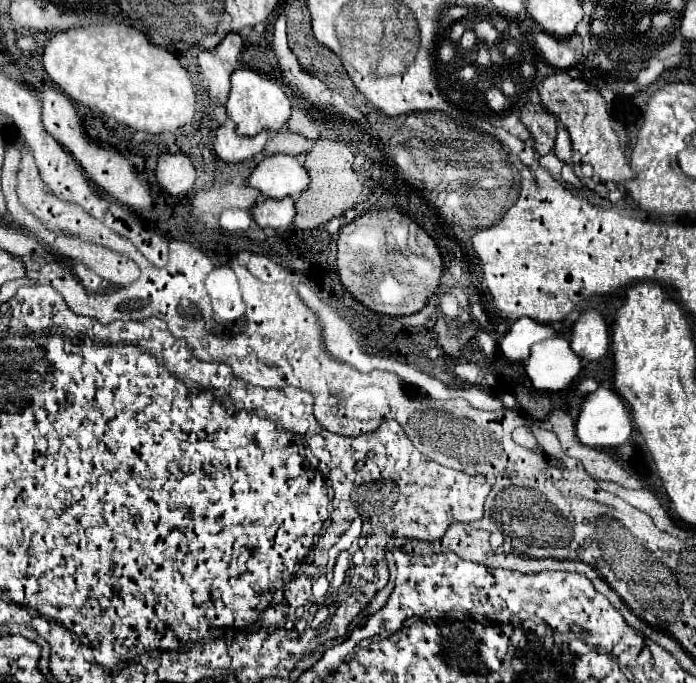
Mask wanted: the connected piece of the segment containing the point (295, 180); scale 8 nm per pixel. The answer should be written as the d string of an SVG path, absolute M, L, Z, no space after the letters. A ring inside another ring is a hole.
M268 155L252 171L248 185L272 199L290 195L296 199L310 183L308 169L294 155Z

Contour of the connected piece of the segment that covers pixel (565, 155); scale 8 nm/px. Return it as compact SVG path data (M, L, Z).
M558 123L558 137L556 137L554 153L564 163L572 163L572 143L570 143L570 135L568 135L568 131L566 131L566 127L562 123Z

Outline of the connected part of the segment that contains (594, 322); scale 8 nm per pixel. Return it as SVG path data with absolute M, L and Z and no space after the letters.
M584 311L574 327L570 337L570 347L578 357L586 361L598 361L608 351L608 325L598 311Z

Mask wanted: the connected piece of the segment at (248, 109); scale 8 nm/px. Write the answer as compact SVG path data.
M238 69L232 73L232 89L228 95L226 111L228 111L230 119L238 125L238 129L236 129L238 135L252 137L252 135L260 133L262 129L276 133L290 117L290 101L276 83L264 79L262 75L258 75L252 69Z

